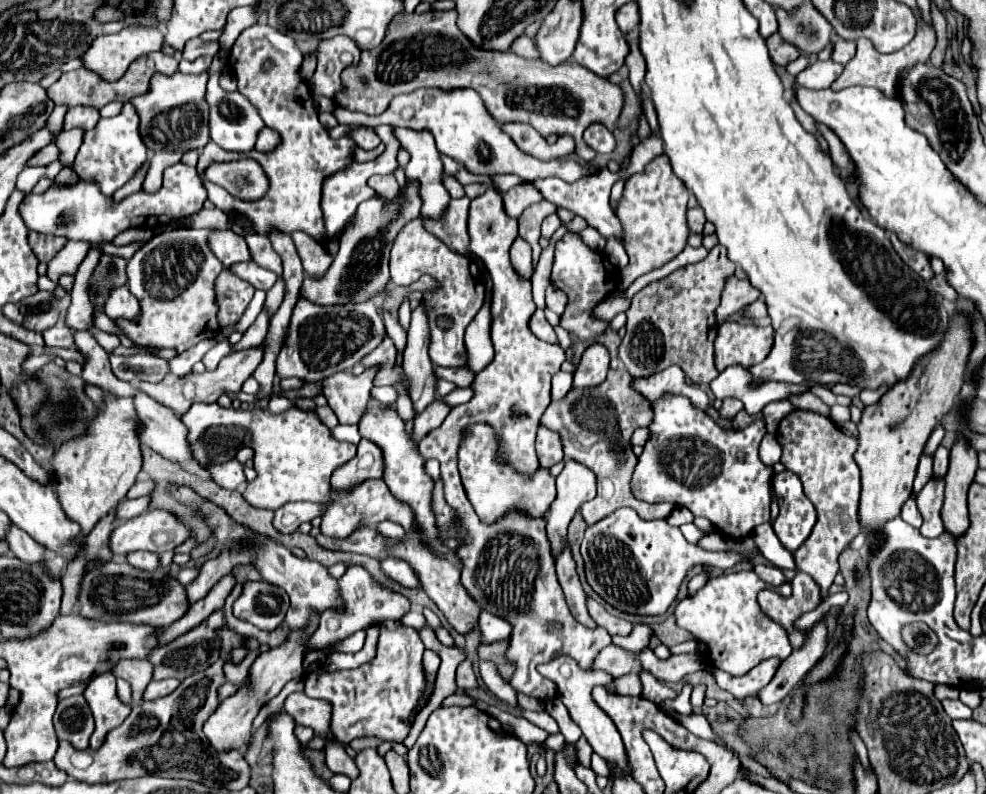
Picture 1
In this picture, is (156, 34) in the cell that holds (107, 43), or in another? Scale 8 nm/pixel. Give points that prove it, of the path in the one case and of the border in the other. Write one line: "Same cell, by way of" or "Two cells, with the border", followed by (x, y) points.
Same cell, by way of (128, 50), (153, 37)

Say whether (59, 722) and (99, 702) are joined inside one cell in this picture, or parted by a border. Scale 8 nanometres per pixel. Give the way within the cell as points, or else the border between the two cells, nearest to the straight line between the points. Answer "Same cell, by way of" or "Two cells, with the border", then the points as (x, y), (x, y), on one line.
Two cells, with the border (82, 695), (86, 699), (86, 702), (88, 703), (90, 710), (92, 711), (92, 716), (95, 722), (95, 728), (89, 741), (89, 750)

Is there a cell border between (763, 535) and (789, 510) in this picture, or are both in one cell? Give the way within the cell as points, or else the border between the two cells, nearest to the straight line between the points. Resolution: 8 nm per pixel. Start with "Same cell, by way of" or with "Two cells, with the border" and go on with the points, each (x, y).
Two cells, with the border (772, 525), (774, 534), (782, 543), (782, 546), (792, 553)

